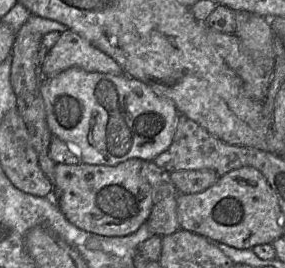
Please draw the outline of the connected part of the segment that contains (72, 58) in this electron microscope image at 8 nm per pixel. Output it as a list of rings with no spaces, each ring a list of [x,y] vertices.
[[[68,29],[61,33],[57,43],[47,53],[41,64],[41,71],[45,78],[71,67],[78,67],[87,72],[124,74],[122,67],[113,58]]]

